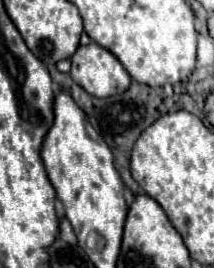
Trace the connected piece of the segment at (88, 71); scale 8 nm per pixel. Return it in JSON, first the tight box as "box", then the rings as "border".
{"box":[72,43,130,97],"border":[[[98,43],[80,45],[72,55],[72,79],[94,97],[110,97],[130,87],[124,65]]]}

